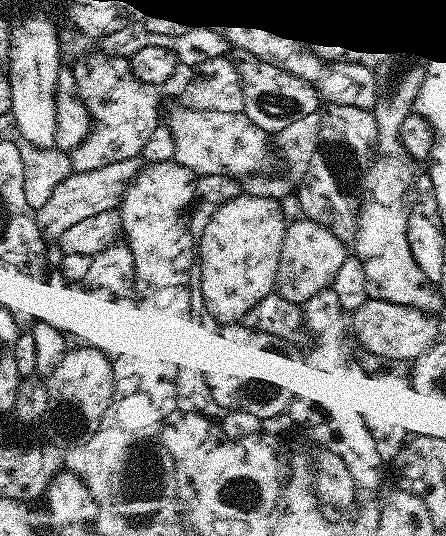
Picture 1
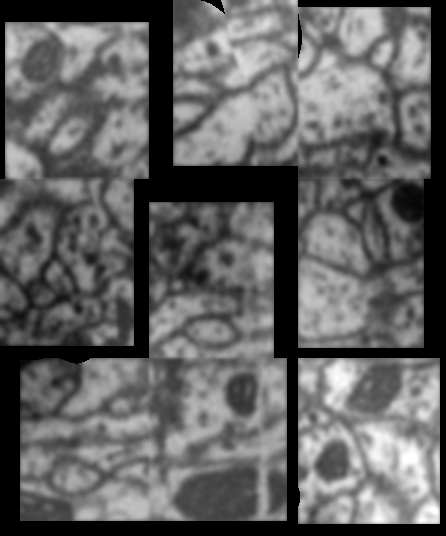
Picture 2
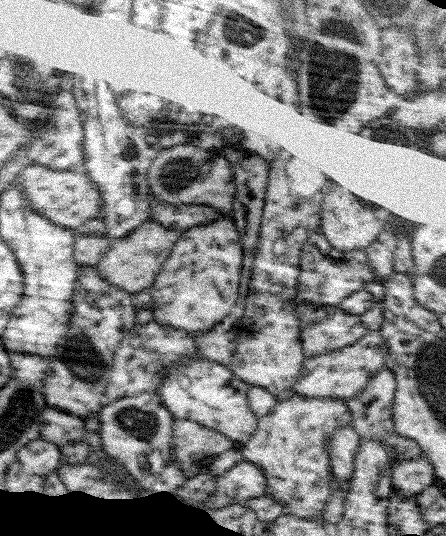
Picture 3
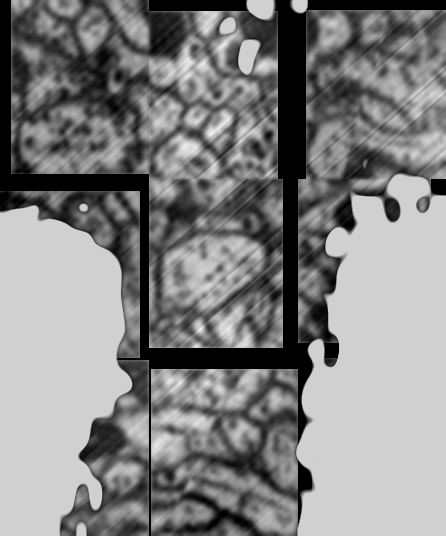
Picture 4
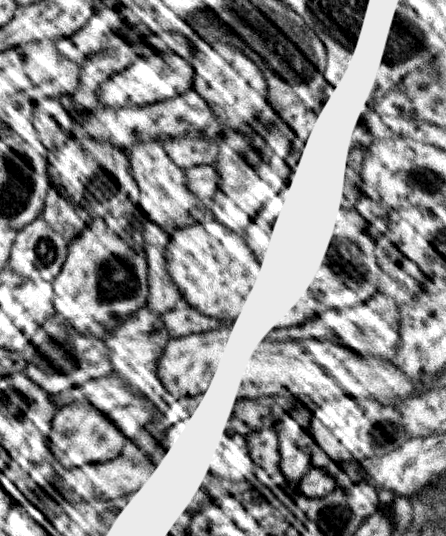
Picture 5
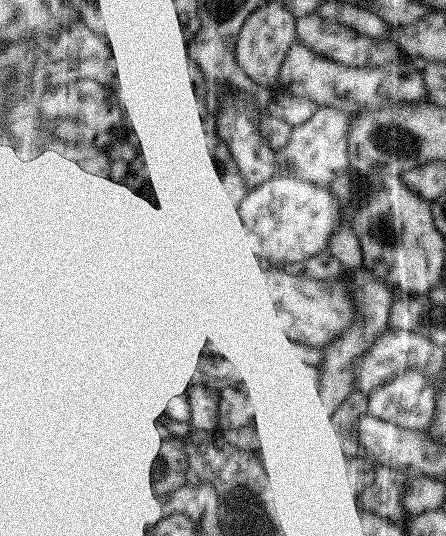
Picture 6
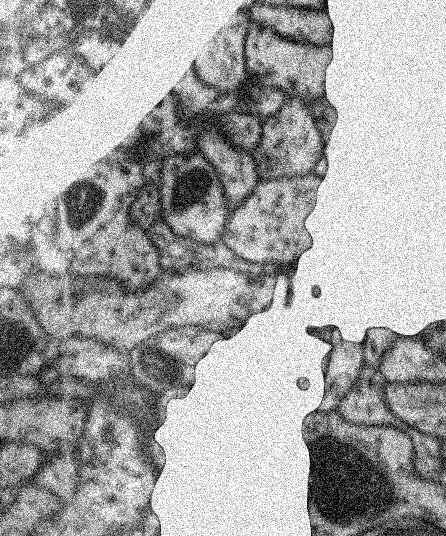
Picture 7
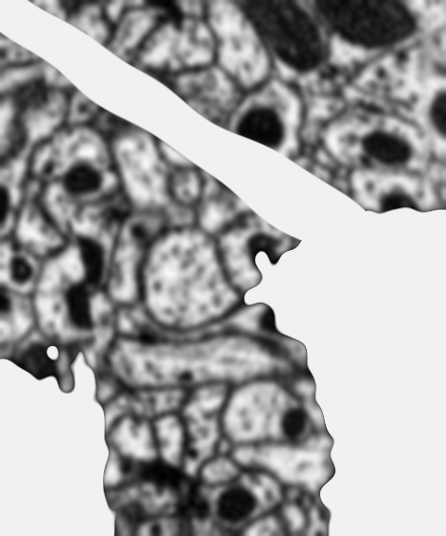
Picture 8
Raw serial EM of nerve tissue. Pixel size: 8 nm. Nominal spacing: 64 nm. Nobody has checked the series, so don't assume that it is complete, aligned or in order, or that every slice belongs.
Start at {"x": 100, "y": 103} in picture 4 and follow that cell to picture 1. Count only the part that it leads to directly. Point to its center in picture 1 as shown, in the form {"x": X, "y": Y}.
{"x": 124, "y": 113}

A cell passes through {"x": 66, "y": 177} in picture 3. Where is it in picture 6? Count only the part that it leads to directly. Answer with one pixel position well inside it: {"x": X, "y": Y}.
{"x": 267, "y": 33}

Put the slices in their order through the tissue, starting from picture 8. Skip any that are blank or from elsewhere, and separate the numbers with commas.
8, 5, 6, 7, 1, 3, 2, 4

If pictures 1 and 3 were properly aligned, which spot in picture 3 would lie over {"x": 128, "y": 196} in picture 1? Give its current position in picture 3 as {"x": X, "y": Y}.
{"x": 294, "y": 360}

